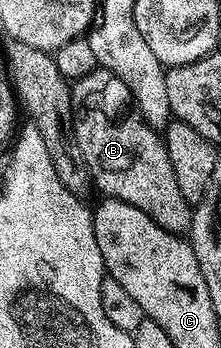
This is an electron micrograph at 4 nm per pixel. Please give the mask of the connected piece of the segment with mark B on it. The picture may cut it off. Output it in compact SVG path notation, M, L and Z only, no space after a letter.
M100 66L91 74L72 81L71 140L79 153L80 163L87 169L92 187L98 188L102 197L122 200L143 210L143 214L147 214L147 218L163 226L163 230L178 234L188 233L193 221L194 205L189 204L187 198L183 198L183 190L179 190L179 182L175 182L175 170L171 170L171 158L167 158L162 133L136 115L125 116L122 120L112 120L101 105L114 104L115 107L121 108L125 100L127 104L129 99L130 94L125 88L125 83L114 72L109 72Z

